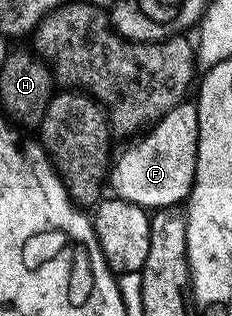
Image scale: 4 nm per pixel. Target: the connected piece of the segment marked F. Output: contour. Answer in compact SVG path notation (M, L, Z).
M183 103L168 111L153 126L152 131L134 144L138 143L139 145L132 146L119 161L117 158L116 164L109 170L109 188L114 188L123 201L132 201L147 211L181 206L194 188L198 158L197 104Z

